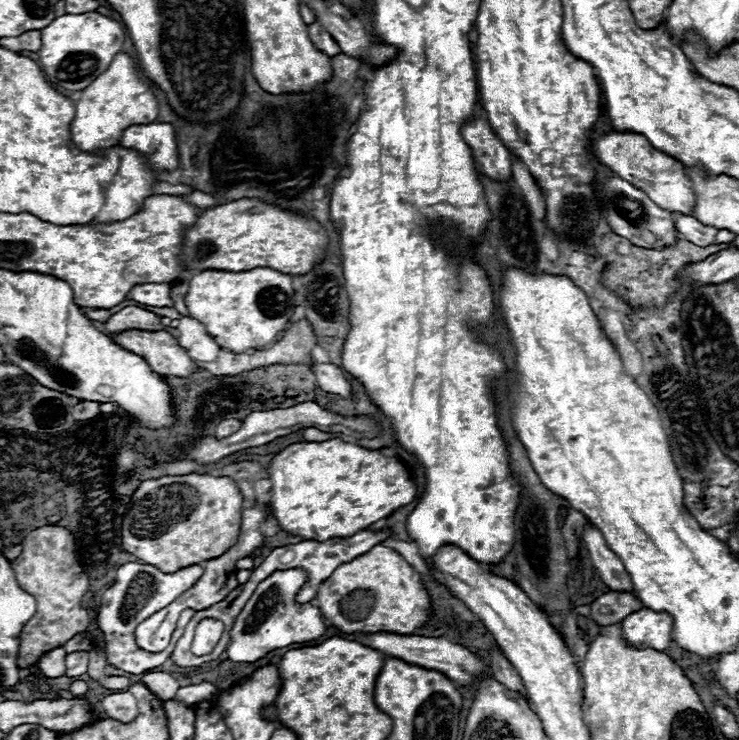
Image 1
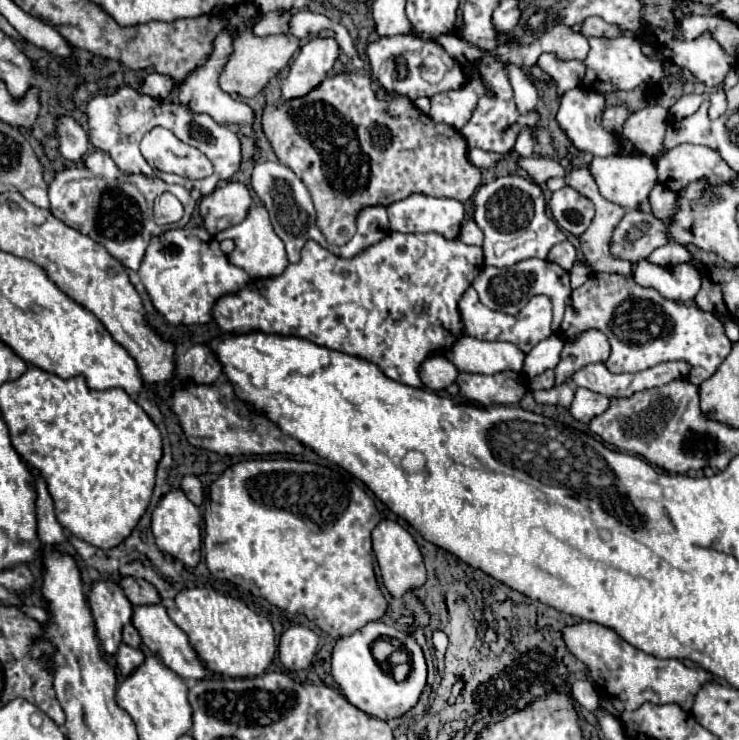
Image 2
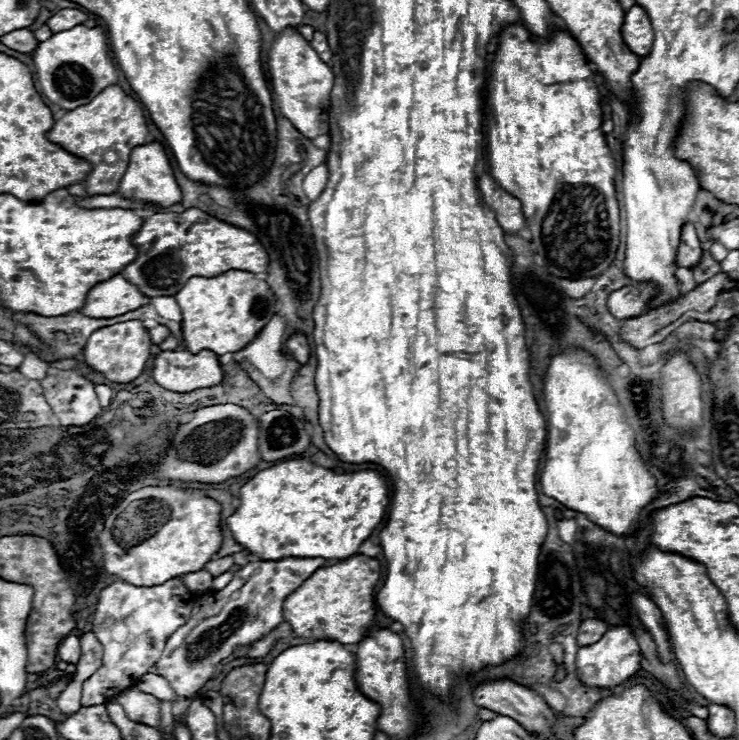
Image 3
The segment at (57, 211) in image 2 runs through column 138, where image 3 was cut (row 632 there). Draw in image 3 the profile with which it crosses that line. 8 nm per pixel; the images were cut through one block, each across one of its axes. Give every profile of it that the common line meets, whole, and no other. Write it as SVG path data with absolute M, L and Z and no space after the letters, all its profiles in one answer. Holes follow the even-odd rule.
M324 558L258 560L242 566L226 588L198 596L196 610L192 610L188 624L168 638L164 654L156 662L158 674L164 676L178 694L178 700L172 704L174 720L184 718L192 698L210 680L220 660L228 658L236 646L248 646L248 642L262 638L268 630L284 622L282 606L288 594L326 564Z

